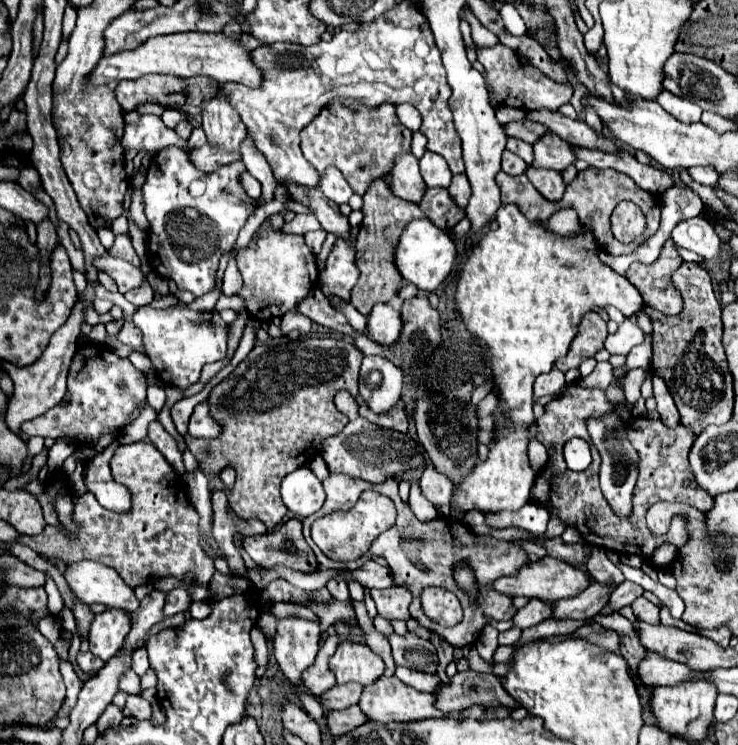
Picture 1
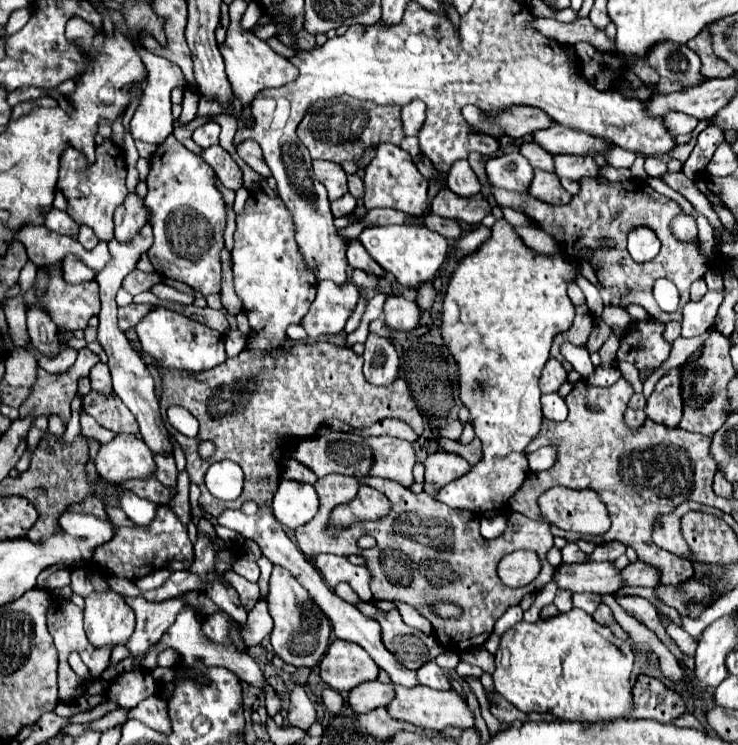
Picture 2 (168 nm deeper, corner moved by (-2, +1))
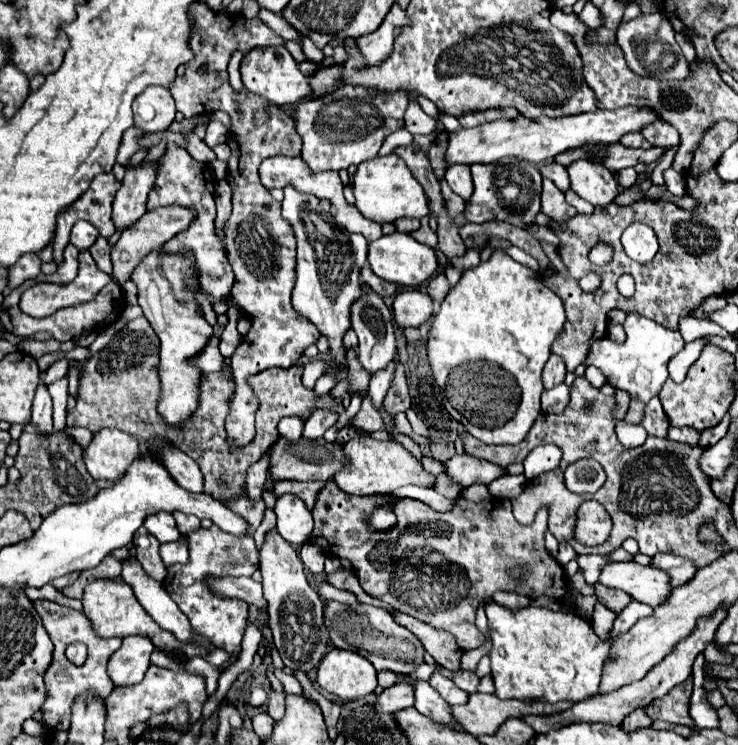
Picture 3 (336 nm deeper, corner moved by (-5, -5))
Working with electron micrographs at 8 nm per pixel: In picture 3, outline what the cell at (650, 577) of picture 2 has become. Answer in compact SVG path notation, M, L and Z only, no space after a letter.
M658 553L654 557L652 565L660 567L660 569L666 569L672 575L672 585L674 587L688 583L696 575L696 571L698 571L690 559L680 557L676 553Z

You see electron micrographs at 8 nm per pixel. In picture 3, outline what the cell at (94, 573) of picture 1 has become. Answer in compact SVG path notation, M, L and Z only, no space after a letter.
M140 635L124 639L122 647L108 661L108 677L114 687L130 687L144 679L146 669L150 667L150 653L154 645L150 639Z

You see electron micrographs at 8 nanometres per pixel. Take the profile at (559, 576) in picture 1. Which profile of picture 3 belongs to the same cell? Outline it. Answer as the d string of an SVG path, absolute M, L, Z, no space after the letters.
M610 563L600 573L600 583L626 591L632 599L658 607L672 595L670 575L658 567L644 567L640 563Z

